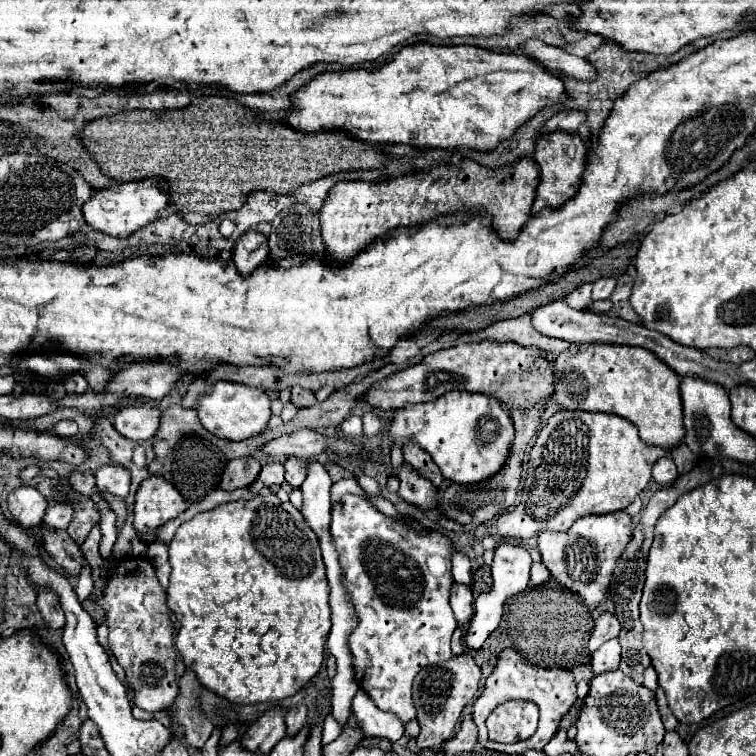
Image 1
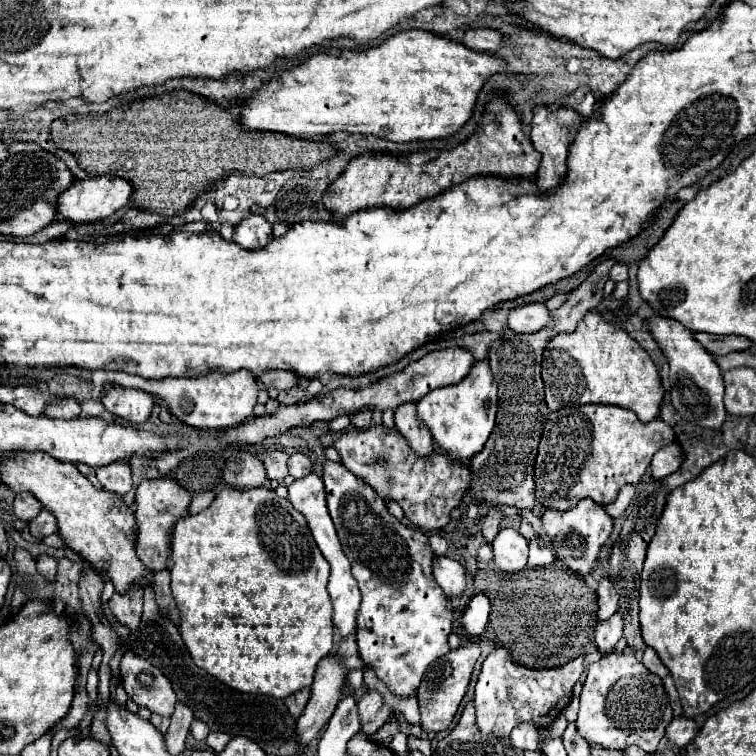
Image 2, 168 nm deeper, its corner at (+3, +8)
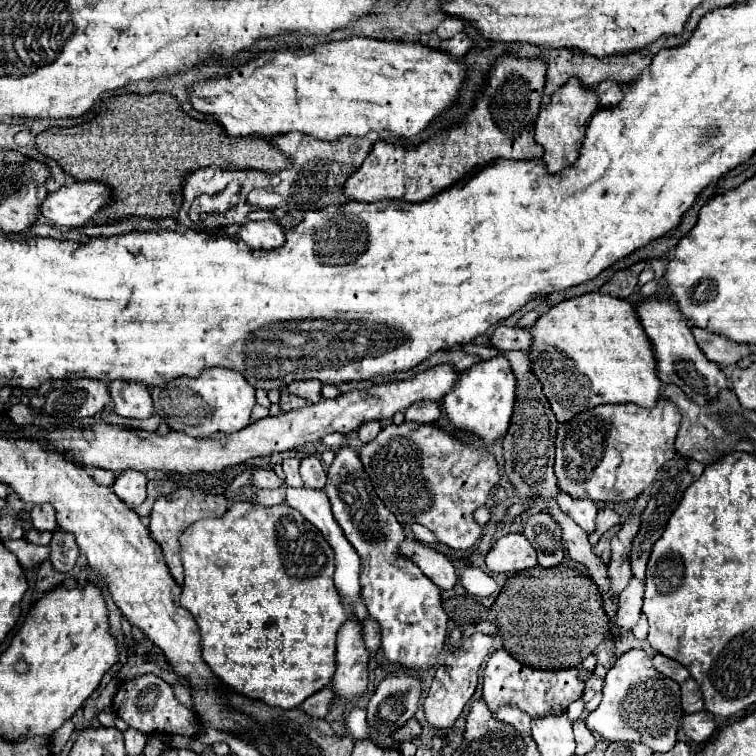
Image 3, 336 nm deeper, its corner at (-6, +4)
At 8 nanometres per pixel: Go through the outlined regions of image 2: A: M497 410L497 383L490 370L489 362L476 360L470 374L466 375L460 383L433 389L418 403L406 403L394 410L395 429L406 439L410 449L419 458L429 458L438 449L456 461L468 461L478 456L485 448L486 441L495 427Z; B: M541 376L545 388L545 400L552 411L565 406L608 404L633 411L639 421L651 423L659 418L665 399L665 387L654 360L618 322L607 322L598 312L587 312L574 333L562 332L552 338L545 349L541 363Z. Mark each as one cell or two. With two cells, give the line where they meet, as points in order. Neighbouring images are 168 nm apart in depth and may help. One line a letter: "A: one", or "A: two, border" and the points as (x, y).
A: two, border (415, 404), (416, 416), (428, 429), (436, 449)
B: one

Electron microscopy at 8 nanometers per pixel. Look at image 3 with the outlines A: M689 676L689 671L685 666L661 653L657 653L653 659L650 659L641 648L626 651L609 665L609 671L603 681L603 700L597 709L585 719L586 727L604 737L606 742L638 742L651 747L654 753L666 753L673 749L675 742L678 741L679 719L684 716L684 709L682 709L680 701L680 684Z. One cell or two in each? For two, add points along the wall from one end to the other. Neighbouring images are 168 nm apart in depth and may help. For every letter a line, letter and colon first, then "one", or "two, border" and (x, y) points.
A: two, border (652, 659), (652, 665), (657, 670), (680, 683)

